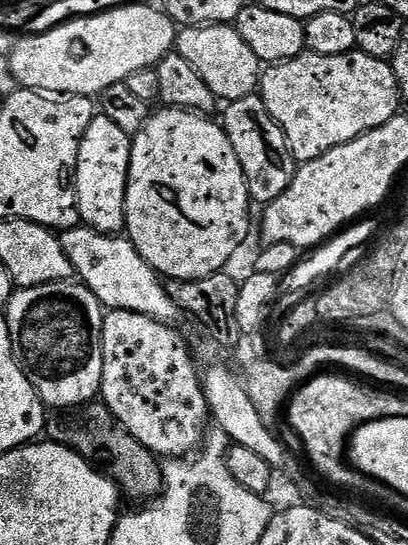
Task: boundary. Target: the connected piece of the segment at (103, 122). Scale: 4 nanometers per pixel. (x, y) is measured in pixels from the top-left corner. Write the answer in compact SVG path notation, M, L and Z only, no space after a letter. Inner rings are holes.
M100 113L94 114L87 133L79 145L75 186L77 188L77 208L81 223L101 234L120 236L125 231L125 198L131 165L133 140L115 121Z

